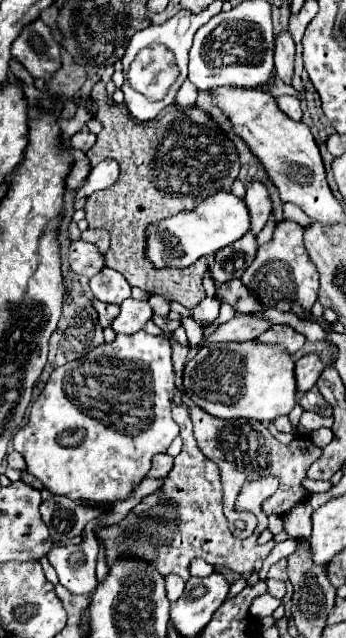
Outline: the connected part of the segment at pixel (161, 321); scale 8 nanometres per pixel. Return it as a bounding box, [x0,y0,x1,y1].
[152,317,180,335]

